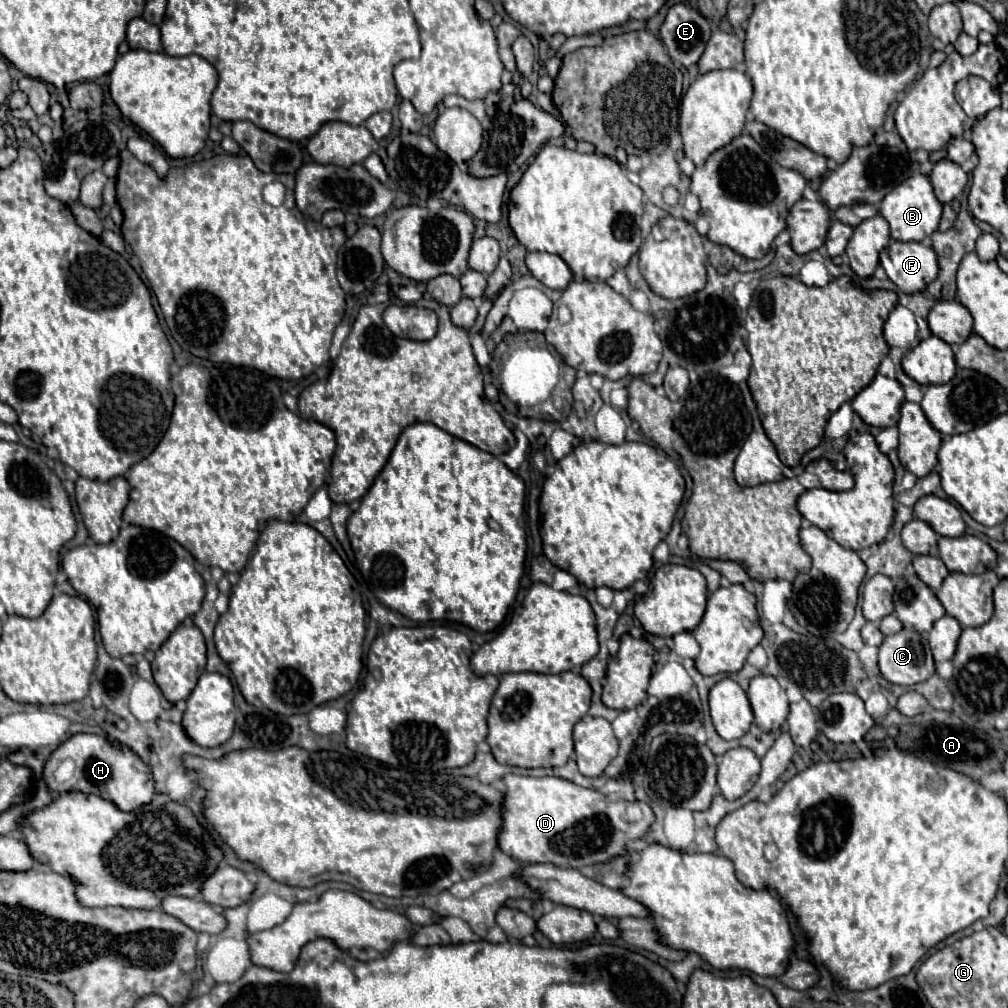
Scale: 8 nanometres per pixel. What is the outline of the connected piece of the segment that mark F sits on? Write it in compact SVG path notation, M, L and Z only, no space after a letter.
M891 242L881 250L879 262L891 282L901 292L913 294L923 290L937 276L937 258L933 248L921 242Z

